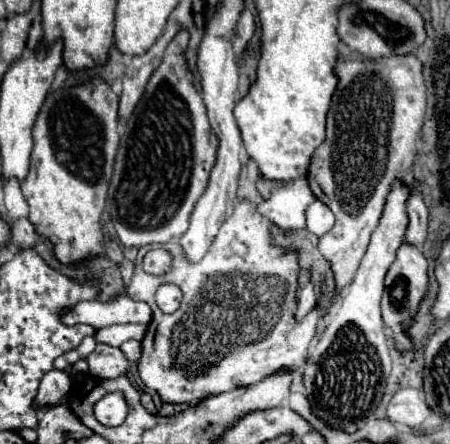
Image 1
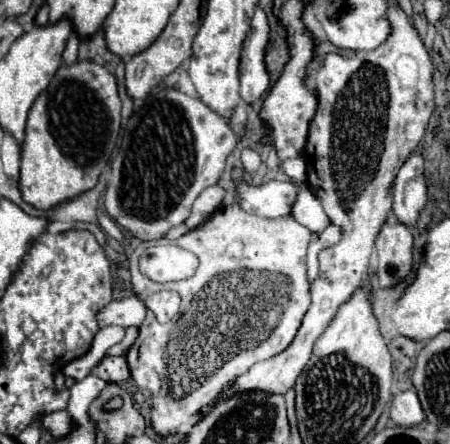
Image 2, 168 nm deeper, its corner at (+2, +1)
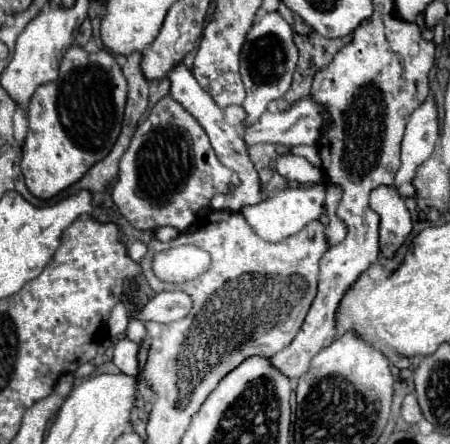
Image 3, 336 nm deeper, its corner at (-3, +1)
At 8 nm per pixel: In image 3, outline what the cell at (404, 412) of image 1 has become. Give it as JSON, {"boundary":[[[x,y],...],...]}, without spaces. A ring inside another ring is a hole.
{"boundary":[[[410,393],[410,395],[404,397],[404,401],[402,401],[402,417],[410,425],[418,423],[422,419],[422,411],[420,411],[420,405],[418,405],[414,393]]]}

